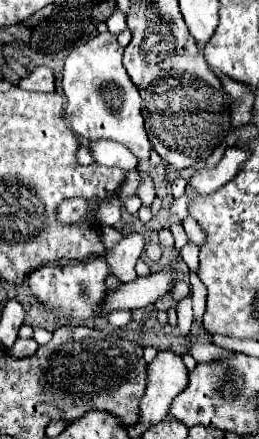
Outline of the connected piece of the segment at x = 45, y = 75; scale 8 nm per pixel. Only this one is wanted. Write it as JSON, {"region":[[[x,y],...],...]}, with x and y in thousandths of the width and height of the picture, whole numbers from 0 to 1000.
{"region":[[[147,150],[108,173],[77,178],[69,196],[85,205],[116,205],[116,210],[201,210],[208,205],[208,169],[193,155]]]}

